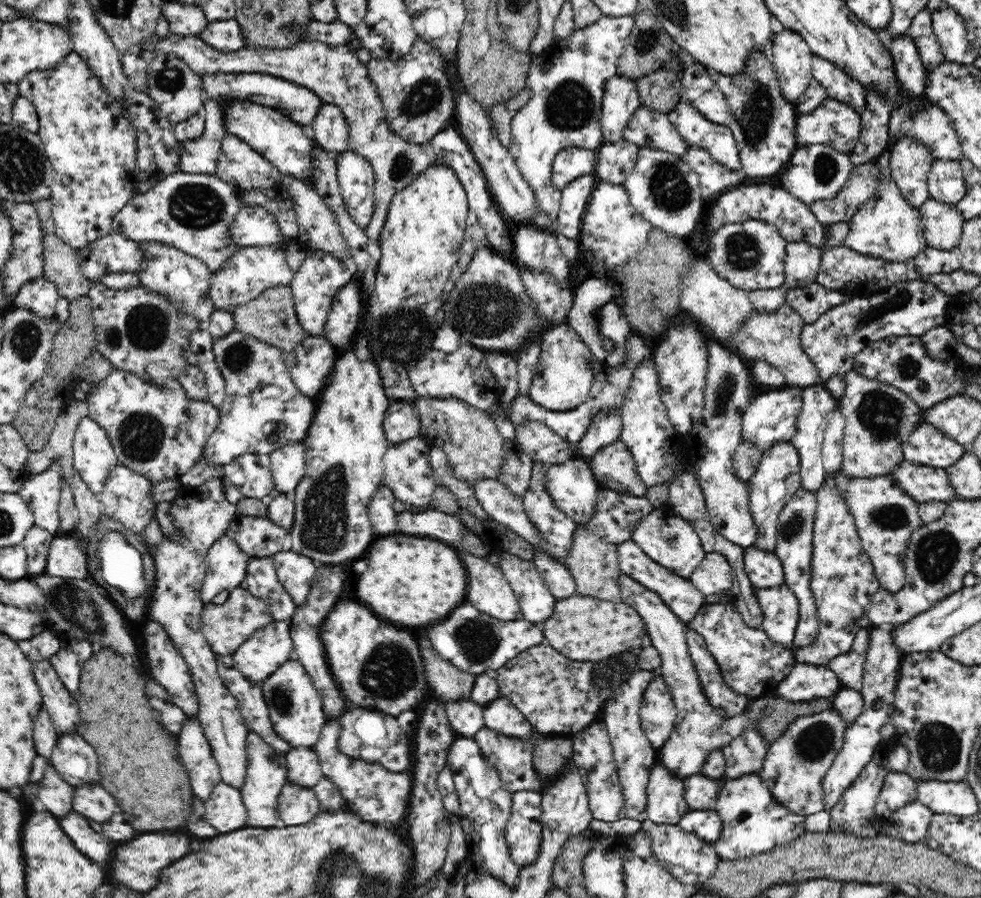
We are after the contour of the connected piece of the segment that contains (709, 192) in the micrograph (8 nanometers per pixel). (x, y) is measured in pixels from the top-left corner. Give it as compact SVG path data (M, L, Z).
M688 146L682 156L698 175L702 199L707 203L711 196L730 192L742 184L742 173L716 162L707 150Z

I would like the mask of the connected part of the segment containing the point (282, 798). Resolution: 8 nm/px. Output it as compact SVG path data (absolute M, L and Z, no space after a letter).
M287 783L278 797L278 814L282 826L298 826L309 823L318 812L321 804L310 787Z

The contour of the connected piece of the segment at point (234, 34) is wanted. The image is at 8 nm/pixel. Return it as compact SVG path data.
M236 19L208 22L206 29L198 36L207 45L222 52L236 52L246 46L245 36Z

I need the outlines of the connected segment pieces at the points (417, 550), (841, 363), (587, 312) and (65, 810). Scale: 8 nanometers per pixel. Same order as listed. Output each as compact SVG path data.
M408 535L384 538L376 542L374 548L370 550L370 564L356 584L356 594L376 614L404 626L420 626L432 620L446 618L454 608L466 602L468 578L466 578L466 567L462 563L460 553L460 550L451 545L425 537L412 538Z
M916 279L910 282L896 283L886 290L876 290L873 295L856 296L839 306L834 306L812 324L805 324L801 330L801 345L818 369L822 383L832 379L832 376L845 377L853 368L855 356L870 343L893 336L921 337L931 328L946 324L949 302L948 295L940 293L927 280Z
M590 277L574 288L573 311L567 317L567 323L574 327L590 351L609 369L622 366L625 350L606 351L602 347L603 334L596 319L596 312L613 301L614 290L603 279Z
M49 762L36 788L36 805L60 820L73 810L74 791L75 788L67 784Z

